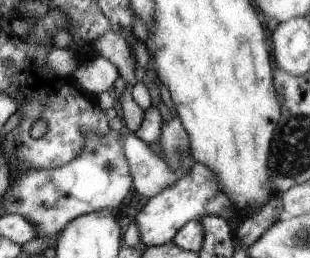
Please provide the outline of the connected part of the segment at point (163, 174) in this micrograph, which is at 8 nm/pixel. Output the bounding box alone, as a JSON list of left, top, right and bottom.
[120,130,179,198]

